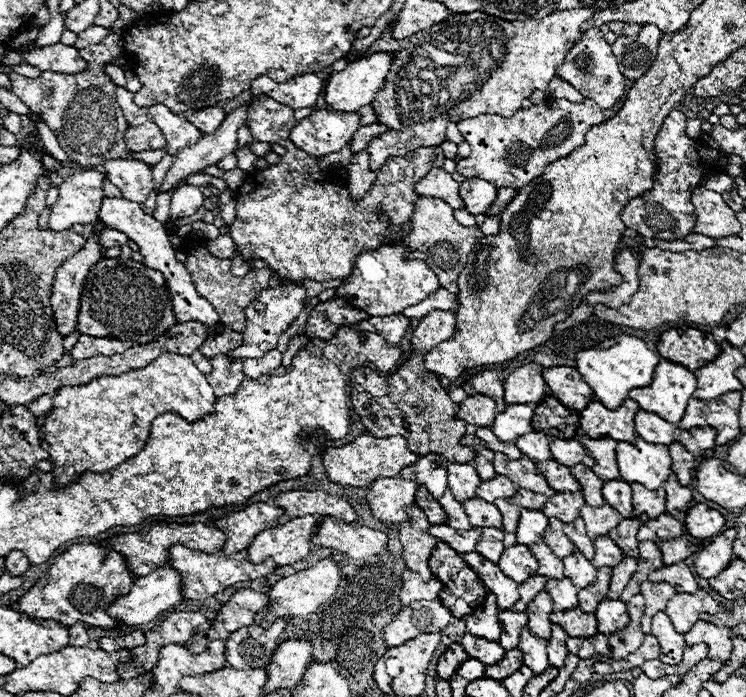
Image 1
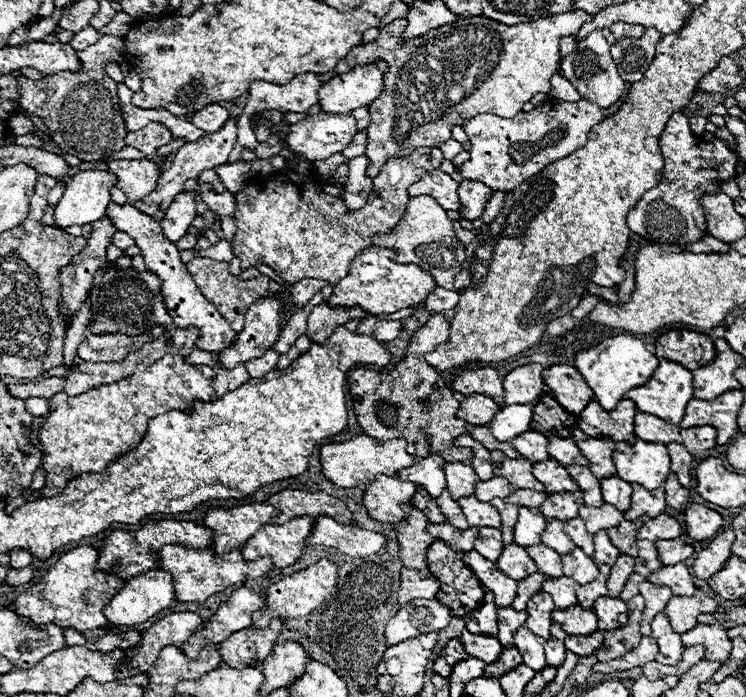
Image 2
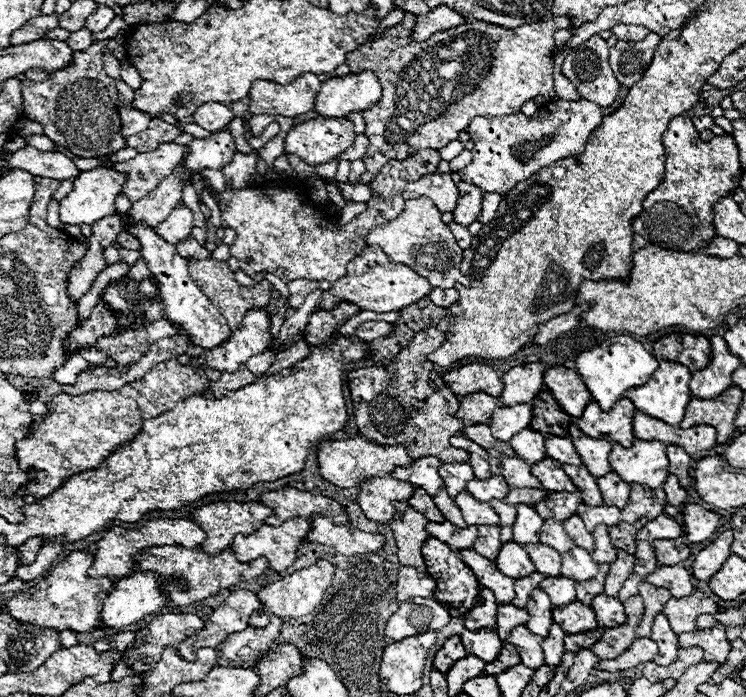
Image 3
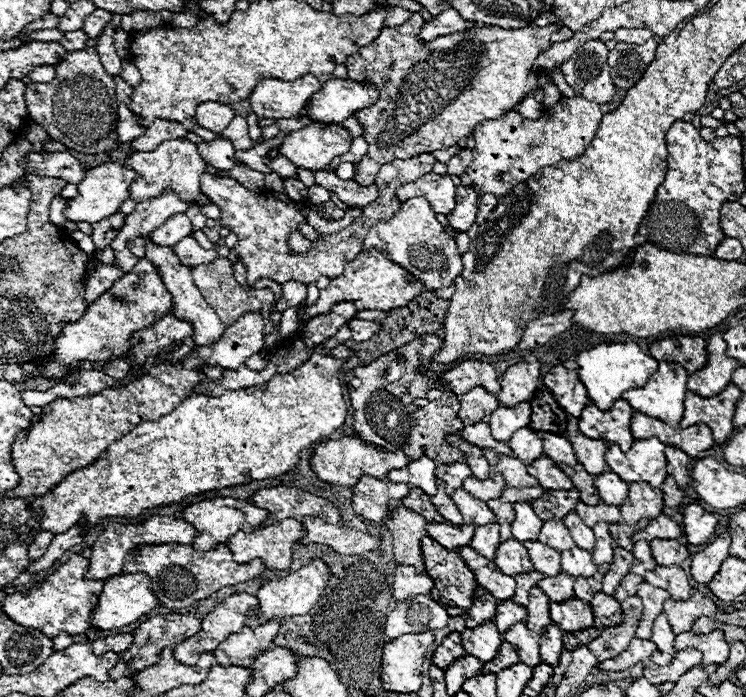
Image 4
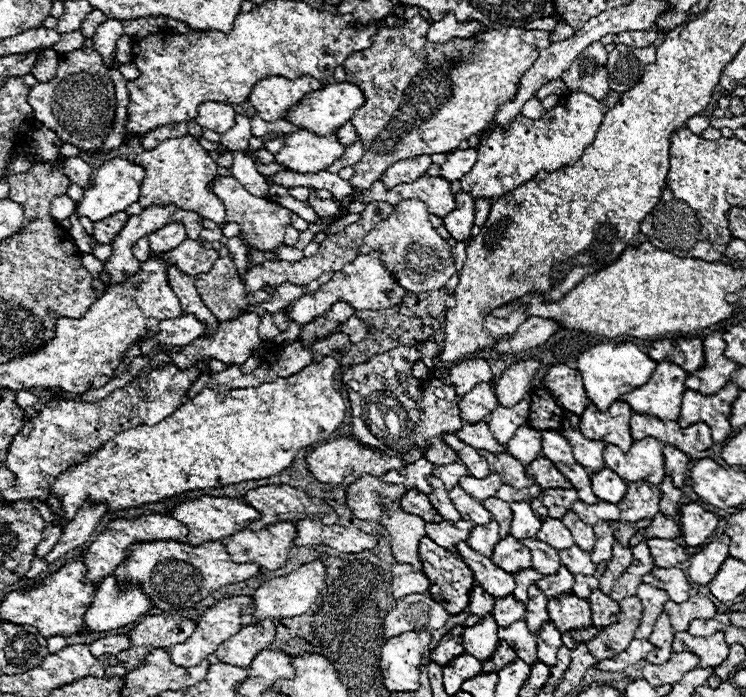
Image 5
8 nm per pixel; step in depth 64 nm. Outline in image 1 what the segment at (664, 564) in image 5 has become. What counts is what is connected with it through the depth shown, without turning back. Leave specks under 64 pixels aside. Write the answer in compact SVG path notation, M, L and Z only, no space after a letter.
M684 538L658 542L658 548L662 552L662 562L664 564L682 562L682 560L686 560L688 556L692 556L696 552L696 546L692 542L688 542L688 540L684 540Z

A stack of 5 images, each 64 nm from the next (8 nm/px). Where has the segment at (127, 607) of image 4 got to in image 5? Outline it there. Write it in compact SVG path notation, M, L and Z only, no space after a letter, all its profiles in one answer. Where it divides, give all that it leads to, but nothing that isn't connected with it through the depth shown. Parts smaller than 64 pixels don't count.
M106 576L96 584L94 600L84 614L84 630L108 632L122 628L138 620L138 616L144 616L150 606L148 596L144 596L140 588L124 592L114 576Z

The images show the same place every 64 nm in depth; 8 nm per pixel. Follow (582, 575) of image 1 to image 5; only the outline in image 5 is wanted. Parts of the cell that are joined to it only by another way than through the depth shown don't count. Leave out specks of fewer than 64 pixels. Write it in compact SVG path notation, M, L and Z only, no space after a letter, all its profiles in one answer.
M578 546L560 550L560 560L562 560L562 566L570 568L570 572L574 572L574 574L586 574L588 576L596 570L596 564L590 560L590 552L586 552Z

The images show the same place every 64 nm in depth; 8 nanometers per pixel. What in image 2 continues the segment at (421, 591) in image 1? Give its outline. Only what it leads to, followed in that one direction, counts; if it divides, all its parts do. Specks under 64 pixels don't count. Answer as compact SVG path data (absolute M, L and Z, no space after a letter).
M402 568L400 570L400 590L398 590L398 604L406 604L414 598L432 600L438 592L440 584L436 578L422 578L420 572Z

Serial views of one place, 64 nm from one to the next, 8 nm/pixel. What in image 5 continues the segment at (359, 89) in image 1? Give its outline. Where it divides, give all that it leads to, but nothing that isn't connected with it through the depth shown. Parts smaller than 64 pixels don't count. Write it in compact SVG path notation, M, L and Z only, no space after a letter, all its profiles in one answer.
M334 82L334 84L328 84L316 92L310 92L306 94L298 104L294 104L288 112L286 112L286 120L290 124L294 124L296 128L302 128L302 130L310 130L312 134L316 136L328 136L328 134L336 134L340 126L344 126L346 122L352 120L354 112L364 104L364 94L358 86L354 84L348 84L348 82Z

